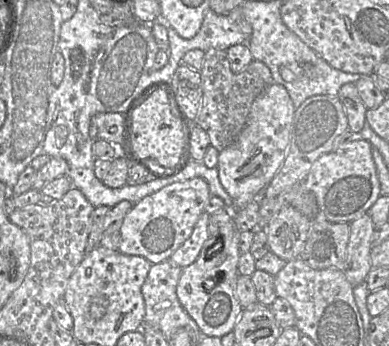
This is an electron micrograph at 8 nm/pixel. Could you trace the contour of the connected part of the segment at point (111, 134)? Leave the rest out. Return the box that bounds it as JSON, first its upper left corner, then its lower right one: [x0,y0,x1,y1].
[90,113,127,146]

